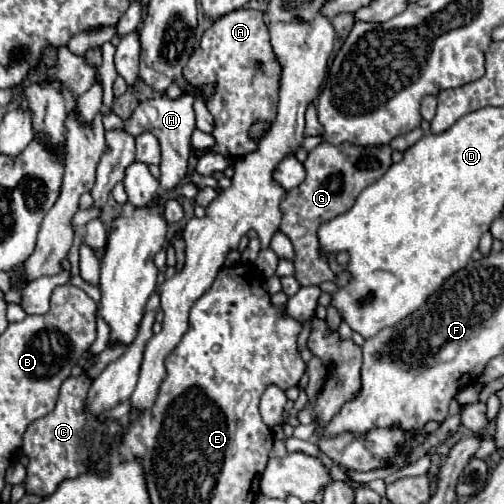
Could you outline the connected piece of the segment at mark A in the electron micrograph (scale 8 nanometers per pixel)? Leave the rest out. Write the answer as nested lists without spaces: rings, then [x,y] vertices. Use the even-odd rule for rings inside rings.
[[[243,8],[215,20],[183,68],[183,78],[201,90],[203,100],[215,118],[215,128],[211,134],[215,138],[215,146],[209,150],[195,150],[195,156],[201,158],[207,152],[217,152],[227,158],[241,158],[257,150],[259,142],[249,136],[249,130],[255,122],[275,122],[279,76],[281,64],[273,54],[269,30],[259,10]]]

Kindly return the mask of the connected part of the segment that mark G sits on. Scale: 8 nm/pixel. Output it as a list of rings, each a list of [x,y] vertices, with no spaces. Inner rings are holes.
[[[321,142],[317,148],[313,148],[307,154],[307,160],[303,162],[305,166],[305,180],[293,188],[287,190],[283,202],[281,202],[281,212],[283,220],[279,226],[279,232],[283,232],[295,250],[293,266],[295,266],[295,280],[301,286],[319,286],[323,282],[335,282],[335,274],[327,266],[327,258],[319,254],[319,240],[317,240],[317,228],[333,220],[339,214],[345,214],[349,206],[357,200],[357,194],[369,184],[373,184],[385,170],[391,166],[391,148],[389,146],[355,146],[355,144],[339,144],[333,146],[329,142]]]

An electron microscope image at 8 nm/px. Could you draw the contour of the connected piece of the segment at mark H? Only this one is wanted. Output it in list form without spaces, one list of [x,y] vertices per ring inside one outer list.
[[[183,94],[177,100],[169,100],[167,96],[157,98],[157,100],[145,100],[141,102],[133,116],[129,120],[121,120],[115,112],[103,112],[103,126],[105,130],[111,128],[123,128],[127,130],[131,136],[137,136],[141,132],[151,132],[157,136],[159,144],[161,144],[161,178],[159,184],[165,190],[171,190],[175,186],[179,186],[179,182],[183,180],[183,176],[187,174],[187,160],[191,154],[191,134],[195,130],[195,112],[193,112],[193,94]]]

